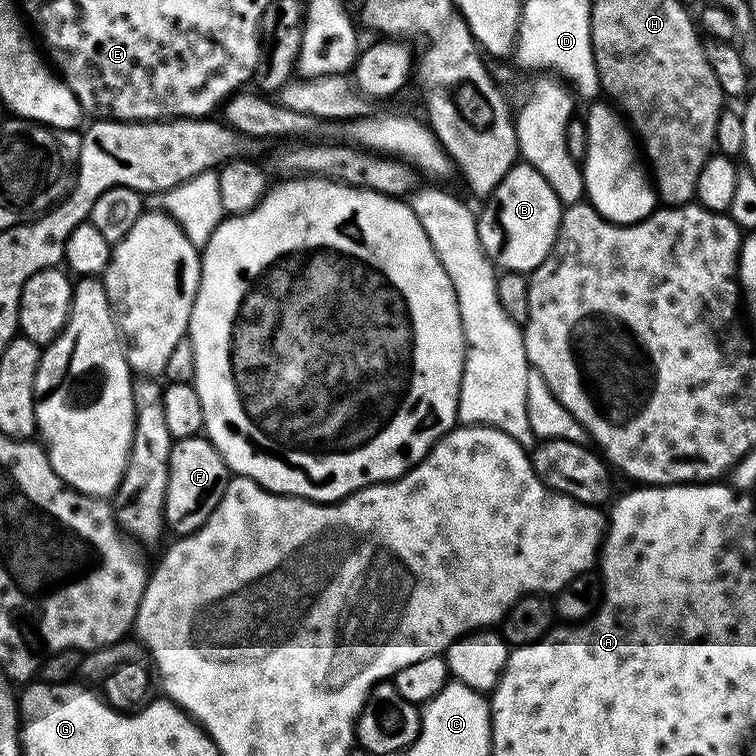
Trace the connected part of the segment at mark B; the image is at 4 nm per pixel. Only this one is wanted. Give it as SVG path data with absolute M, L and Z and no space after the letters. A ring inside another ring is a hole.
M517 162L483 204L476 225L478 242L482 242L486 258L497 269L531 274L550 254L560 229L562 205L558 194L550 190L550 182L546 182L534 166Z

